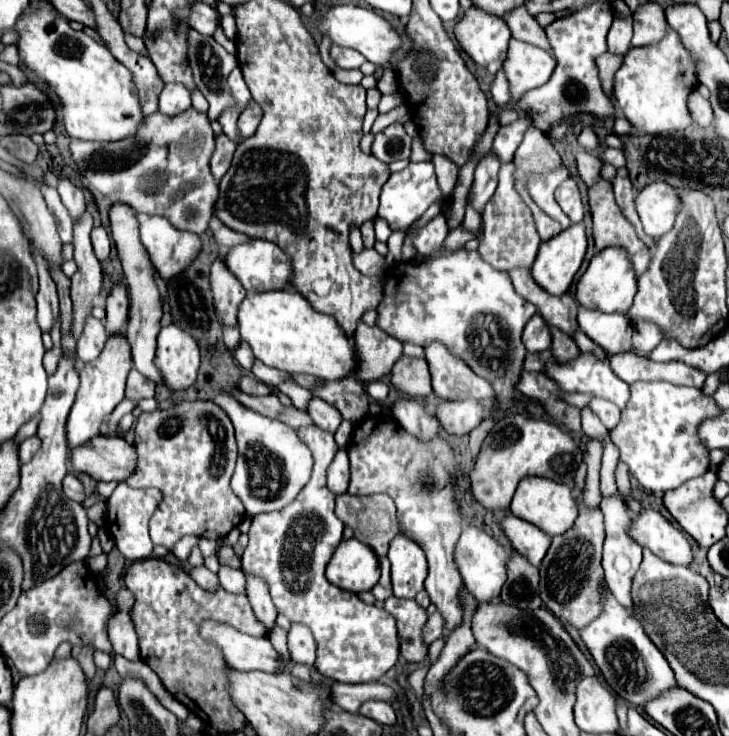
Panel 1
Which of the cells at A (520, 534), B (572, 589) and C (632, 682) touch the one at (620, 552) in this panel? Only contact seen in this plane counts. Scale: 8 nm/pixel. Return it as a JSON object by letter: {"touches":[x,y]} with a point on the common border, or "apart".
{"A":"apart","B":{"touches":[602,542]},"C":{"touches":[616,596]}}

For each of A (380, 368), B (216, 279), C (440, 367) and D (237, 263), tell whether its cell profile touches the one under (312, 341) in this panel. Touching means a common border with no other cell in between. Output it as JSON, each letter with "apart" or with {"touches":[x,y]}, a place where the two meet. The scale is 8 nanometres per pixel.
{"A":{"touches":[355,356]},"B":{"touches":[238,308]},"C":"apart","D":{"touches":[266,290]}}

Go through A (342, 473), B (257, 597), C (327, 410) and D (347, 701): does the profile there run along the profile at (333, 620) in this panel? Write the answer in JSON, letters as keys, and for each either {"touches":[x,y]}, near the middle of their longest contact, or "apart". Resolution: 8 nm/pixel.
{"A":{"touches":[326,472]},"B":{"touches":[268,590]},"C":{"touches":[322,428]},"D":{"touches":[355,683]}}

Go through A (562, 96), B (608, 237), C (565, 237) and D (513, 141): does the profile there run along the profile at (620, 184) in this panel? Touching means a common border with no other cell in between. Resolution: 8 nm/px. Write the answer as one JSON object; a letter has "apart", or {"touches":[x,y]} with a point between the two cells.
{"A":"apart","B":{"touches":[627,219]},"C":"apart","D":"apart"}

